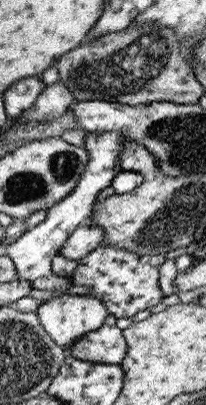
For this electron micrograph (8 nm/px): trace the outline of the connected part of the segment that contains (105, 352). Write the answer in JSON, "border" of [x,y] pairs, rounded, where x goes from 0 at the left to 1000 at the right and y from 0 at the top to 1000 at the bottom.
{"border":[[[495,800],[476,815],[408,825],[335,864],[335,879],[456,896],[583,899],[621,849],[583,810]]]}

